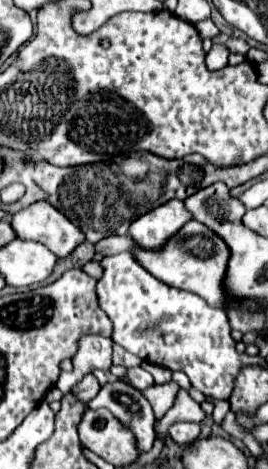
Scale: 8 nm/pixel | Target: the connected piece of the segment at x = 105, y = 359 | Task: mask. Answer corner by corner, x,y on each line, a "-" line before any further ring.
85,336
79,342
79,350
73,356
73,372
61,372
59,382
55,384
63,394
67,394
85,374
93,370
111,368
111,348
113,340
103,336

